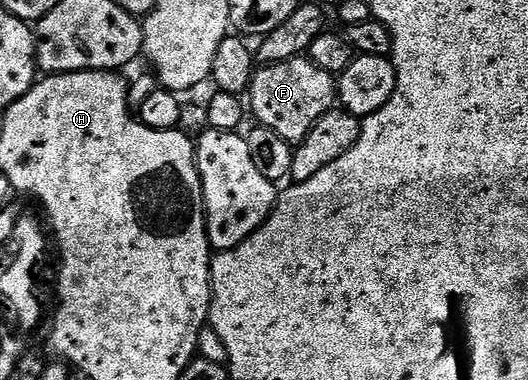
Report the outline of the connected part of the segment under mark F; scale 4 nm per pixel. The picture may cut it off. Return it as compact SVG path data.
M306 55L292 60L262 65L251 78L249 112L264 128L273 130L293 146L304 140L313 126L337 104L337 80L317 66Z

